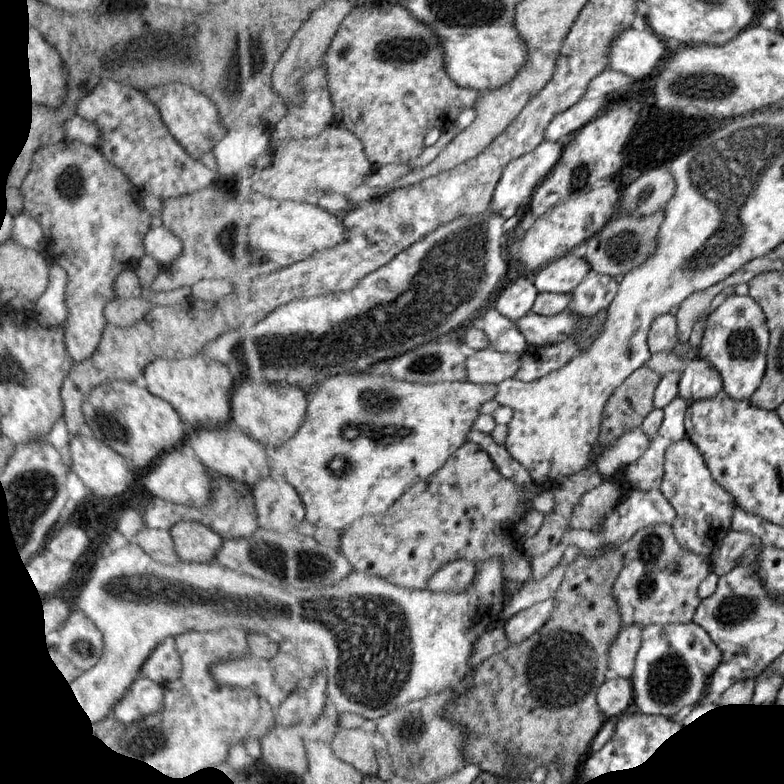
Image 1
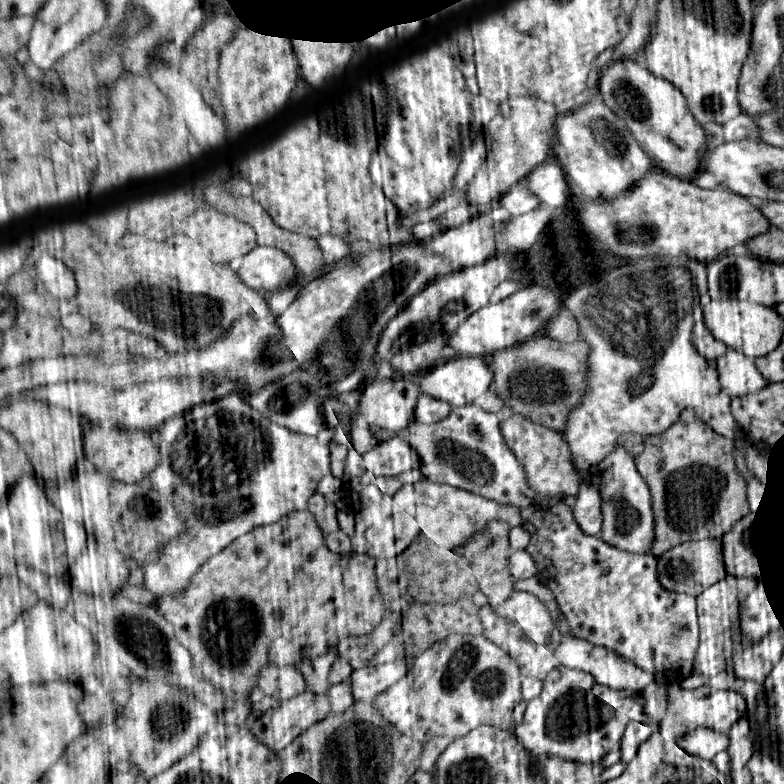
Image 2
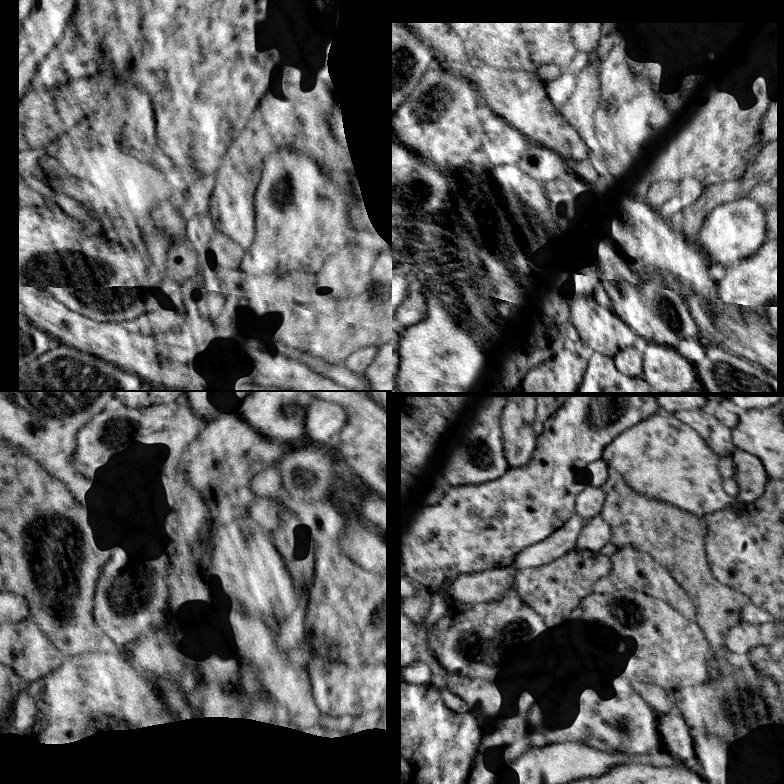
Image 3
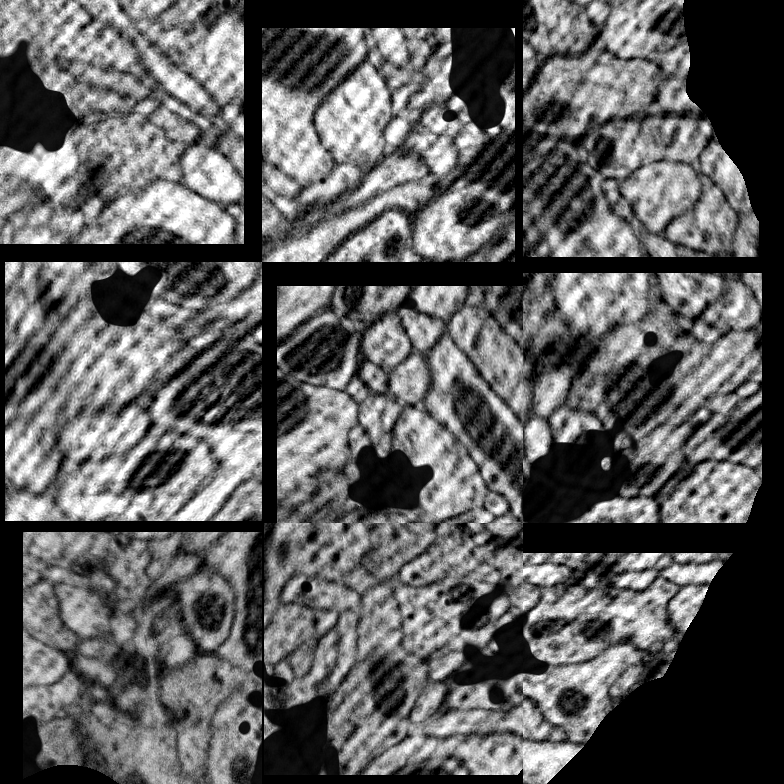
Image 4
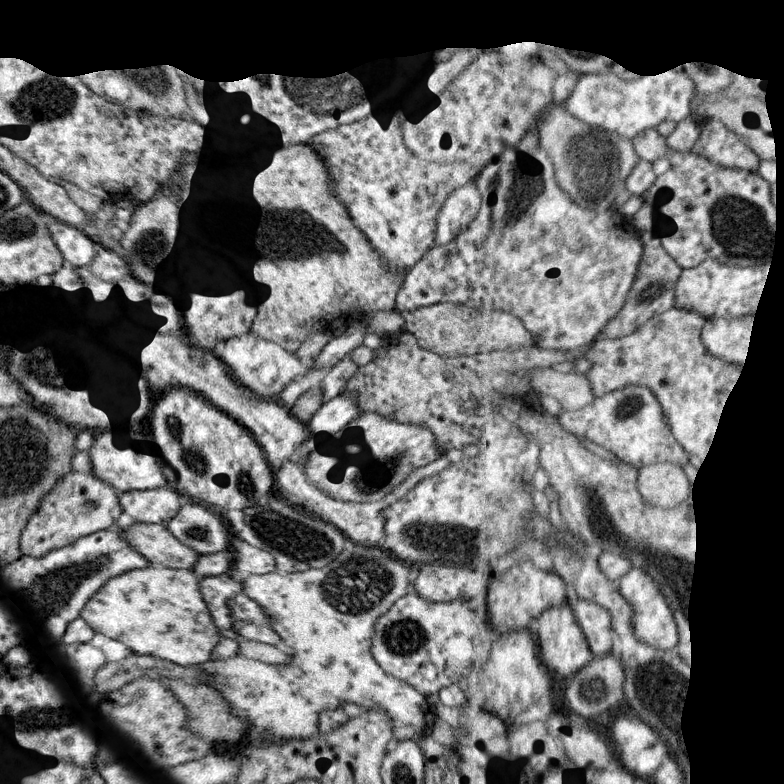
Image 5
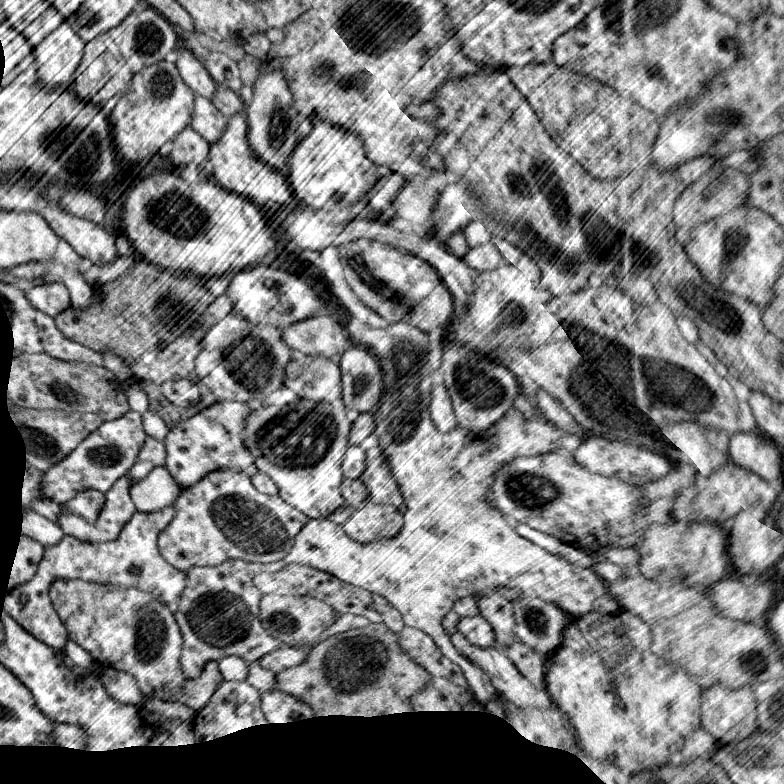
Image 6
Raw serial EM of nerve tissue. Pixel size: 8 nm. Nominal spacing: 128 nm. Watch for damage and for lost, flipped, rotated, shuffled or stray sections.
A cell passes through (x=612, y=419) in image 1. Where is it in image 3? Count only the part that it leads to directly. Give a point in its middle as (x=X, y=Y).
(x=672, y=537)

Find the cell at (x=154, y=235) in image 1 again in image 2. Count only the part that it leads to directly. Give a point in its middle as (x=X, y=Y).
(x=58, y=283)

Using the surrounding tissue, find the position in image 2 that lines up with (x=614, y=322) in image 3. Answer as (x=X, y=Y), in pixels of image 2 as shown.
(x=453, y=371)

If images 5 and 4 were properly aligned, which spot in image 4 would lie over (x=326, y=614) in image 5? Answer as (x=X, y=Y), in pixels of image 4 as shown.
(x=305, y=435)

